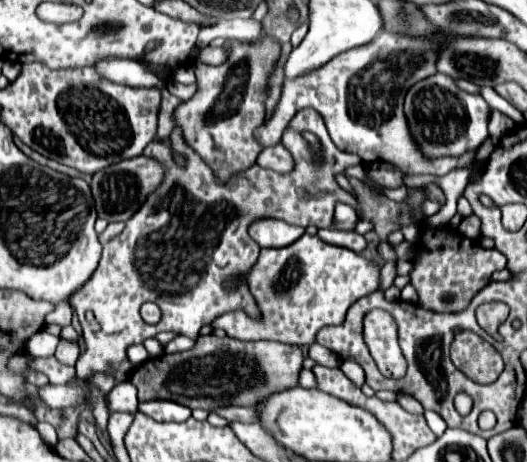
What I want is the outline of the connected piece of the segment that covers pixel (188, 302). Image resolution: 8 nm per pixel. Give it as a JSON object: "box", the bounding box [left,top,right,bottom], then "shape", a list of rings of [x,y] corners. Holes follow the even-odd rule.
{"box":[68,108,360,380],"shape":[[[306,108],[294,116],[284,134],[284,146],[296,160],[296,168],[290,174],[278,174],[254,164],[234,174],[224,186],[216,182],[212,168],[186,146],[180,126],[174,126],[166,140],[152,140],[146,146],[144,156],[156,158],[166,166],[164,180],[138,212],[124,222],[122,232],[112,234],[114,226],[110,224],[100,234],[104,246],[102,260],[90,282],[82,290],[76,290],[68,302],[78,314],[86,344],[86,352],[76,362],[78,378],[86,380],[92,372],[100,370],[112,374],[116,380],[125,380],[135,368],[127,359],[126,348],[158,332],[172,330],[196,338],[204,324],[230,310],[244,310],[252,318],[260,316],[246,286],[236,292],[222,288],[222,280],[244,274],[246,266],[258,260],[260,246],[248,236],[250,222],[260,216],[272,216],[294,226],[314,224],[316,228],[330,228],[336,202],[356,206],[352,196],[336,184],[334,176],[344,172],[348,164],[358,163],[360,158],[334,146],[322,118],[314,110]],[[302,130],[314,132],[322,142],[322,166],[310,162],[310,146],[300,136]],[[174,154],[184,158],[184,166],[176,164]],[[148,300],[156,302],[162,310],[158,324],[146,324],[140,318],[140,306]]]}

